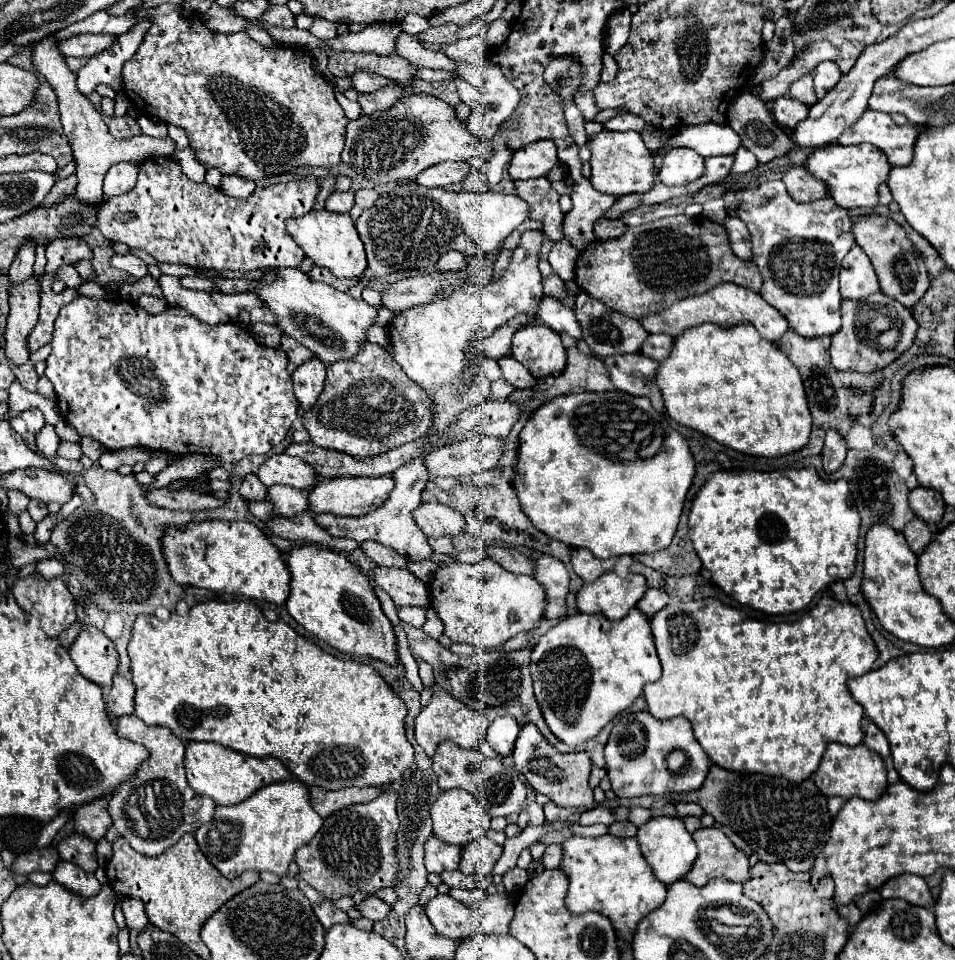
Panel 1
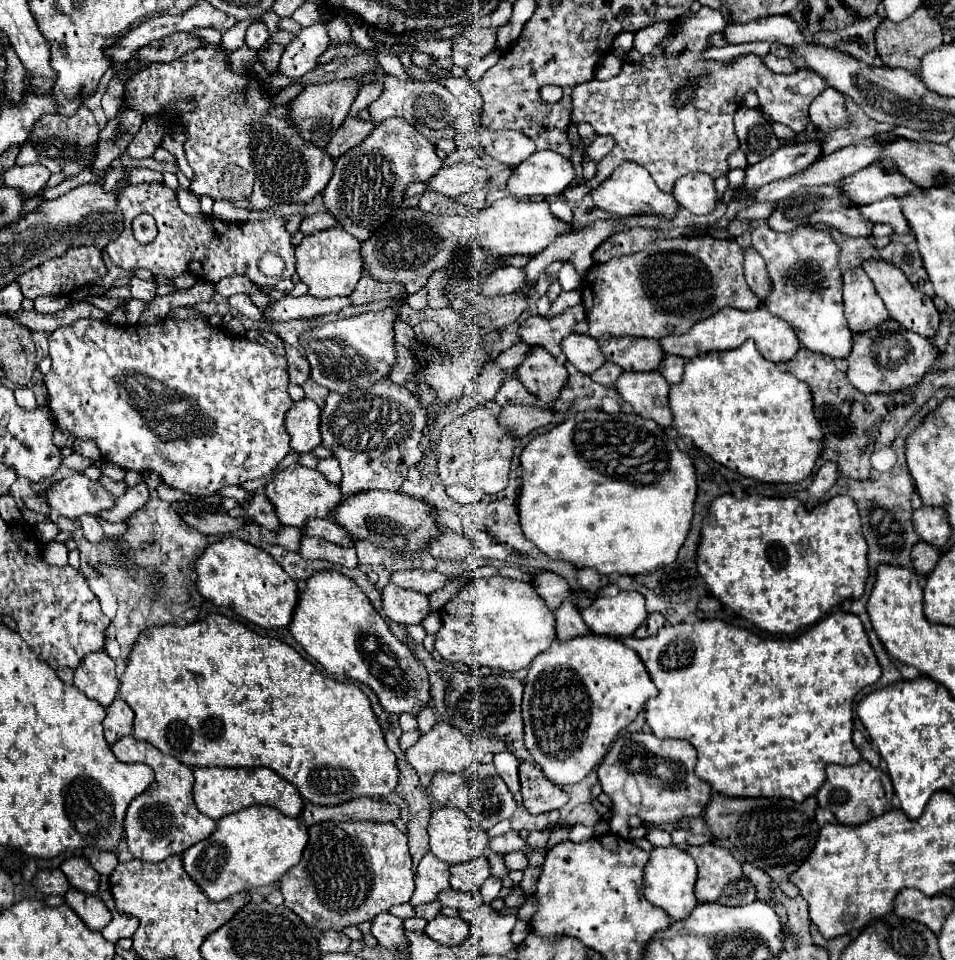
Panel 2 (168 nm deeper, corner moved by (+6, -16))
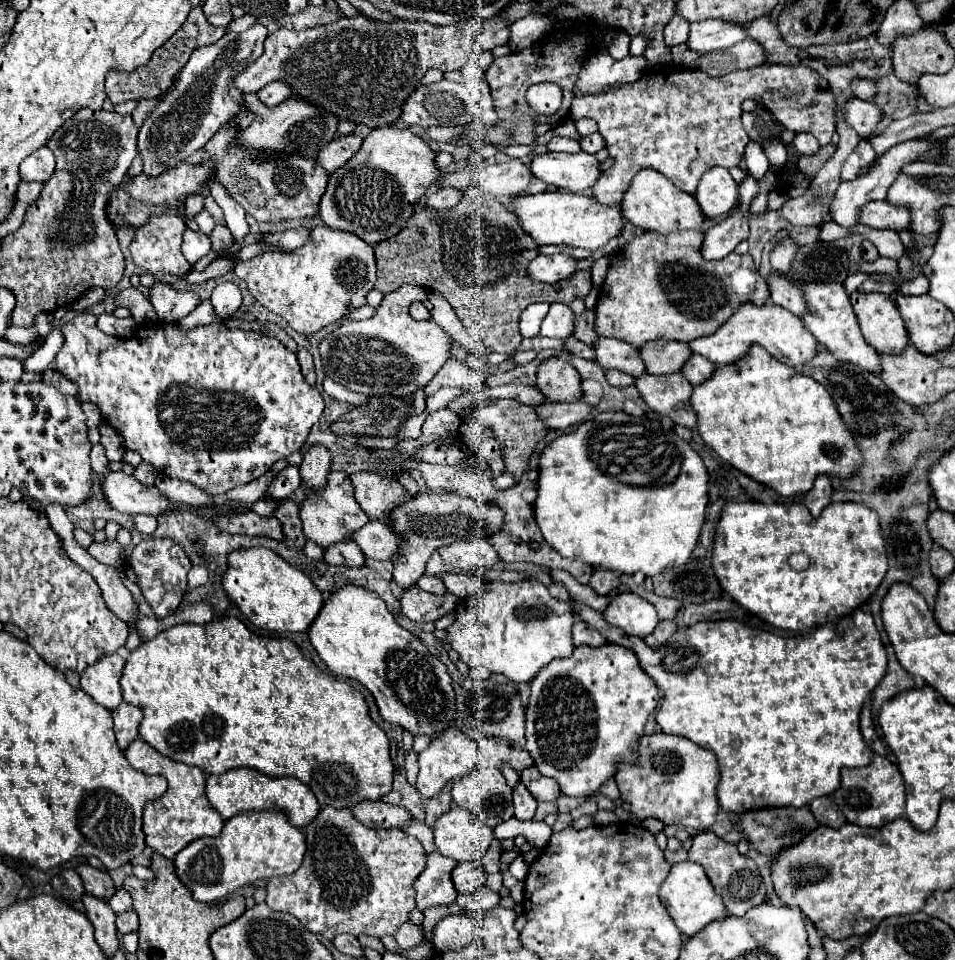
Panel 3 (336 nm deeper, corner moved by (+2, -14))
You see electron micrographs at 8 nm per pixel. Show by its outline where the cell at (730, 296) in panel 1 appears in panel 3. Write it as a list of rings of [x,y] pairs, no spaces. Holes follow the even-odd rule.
[[[743,304],[723,326],[719,326],[717,332],[689,342],[695,354],[701,354],[715,364],[729,364],[743,358],[751,344],[761,344],[773,358],[787,366],[803,366],[817,352],[817,340],[803,328],[801,320],[795,314],[787,312],[785,308],[773,304],[765,306]]]

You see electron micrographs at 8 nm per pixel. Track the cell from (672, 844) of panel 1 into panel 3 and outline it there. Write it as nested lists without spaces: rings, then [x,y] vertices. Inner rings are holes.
[[[697,862],[673,864],[667,878],[665,878],[665,882],[659,888],[659,898],[661,898],[663,906],[667,908],[667,912],[671,914],[671,918],[675,920],[675,926],[685,936],[693,936],[695,932],[705,928],[709,922],[727,916],[727,910],[723,906],[721,896],[713,890],[711,882],[707,880],[705,870]]]

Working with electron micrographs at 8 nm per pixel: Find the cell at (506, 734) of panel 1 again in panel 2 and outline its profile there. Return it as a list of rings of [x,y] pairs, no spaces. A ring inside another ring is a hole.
[[[501,752],[501,754],[495,754],[495,762],[493,764],[495,764],[499,776],[503,778],[503,782],[507,784],[507,788],[511,790],[511,794],[517,794],[521,790],[517,758],[513,754],[509,754],[509,752]]]

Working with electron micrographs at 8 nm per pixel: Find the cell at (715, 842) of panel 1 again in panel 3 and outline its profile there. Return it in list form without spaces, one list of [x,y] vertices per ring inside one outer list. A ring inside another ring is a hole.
[[[707,830],[707,832],[701,832],[701,834],[693,836],[693,846],[689,850],[689,860],[699,862],[703,866],[703,870],[707,872],[709,882],[721,894],[729,914],[743,916],[749,908],[753,908],[753,906],[757,906],[759,902],[765,900],[765,884],[763,884],[763,878],[757,870],[757,864],[751,858],[741,856],[737,846],[727,844],[725,840],[721,840],[713,832]]]

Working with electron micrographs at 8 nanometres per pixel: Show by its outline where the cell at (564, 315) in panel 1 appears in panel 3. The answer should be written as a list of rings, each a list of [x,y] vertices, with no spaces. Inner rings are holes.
[[[599,336],[591,348],[595,350],[595,362],[605,368],[605,370],[611,370],[611,368],[617,368],[621,372],[627,372],[631,376],[639,376],[645,372],[645,366],[641,362],[641,358],[637,356],[637,348],[635,346],[629,346],[627,342],[619,342],[615,338],[603,338]]]

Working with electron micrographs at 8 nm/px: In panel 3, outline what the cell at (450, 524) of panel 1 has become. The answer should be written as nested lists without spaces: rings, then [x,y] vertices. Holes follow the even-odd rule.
[[[483,538],[453,542],[449,546],[439,548],[439,554],[445,564],[453,568],[461,568],[463,572],[475,572],[475,574],[489,570],[499,560],[493,546]]]

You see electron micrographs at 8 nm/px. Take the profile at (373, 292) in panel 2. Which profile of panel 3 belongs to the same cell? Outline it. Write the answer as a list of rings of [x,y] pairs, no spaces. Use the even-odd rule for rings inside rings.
[[[463,198],[457,206],[447,210],[431,210],[429,206],[419,206],[409,218],[407,226],[389,240],[383,240],[375,246],[377,262],[377,282],[375,290],[381,294],[393,292],[403,284],[417,284],[423,288],[433,288],[439,292],[455,310],[467,334],[477,334],[483,340],[487,352],[513,354],[521,344],[523,336],[519,334],[519,316],[533,302],[565,302],[569,304],[575,296],[585,298],[591,286],[591,272],[577,272],[577,286],[561,286],[531,282],[525,278],[525,266],[531,258],[537,256],[537,244],[517,226],[515,218],[497,198]]]

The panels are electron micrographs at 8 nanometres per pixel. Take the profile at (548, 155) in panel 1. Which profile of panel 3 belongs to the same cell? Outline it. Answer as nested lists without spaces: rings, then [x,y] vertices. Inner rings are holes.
[[[545,152],[531,160],[531,174],[565,192],[581,194],[599,178],[599,162],[587,152]]]

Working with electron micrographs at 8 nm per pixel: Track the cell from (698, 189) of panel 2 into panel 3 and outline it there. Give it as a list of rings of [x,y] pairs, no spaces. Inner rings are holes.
[[[711,168],[699,180],[693,196],[707,218],[725,216],[737,206],[737,182],[731,178],[729,170]]]

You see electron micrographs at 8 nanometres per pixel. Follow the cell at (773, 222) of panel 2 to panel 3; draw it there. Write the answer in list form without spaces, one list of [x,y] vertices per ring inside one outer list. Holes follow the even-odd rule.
[[[867,202],[859,212],[859,224],[877,230],[907,230],[909,212],[889,202]]]

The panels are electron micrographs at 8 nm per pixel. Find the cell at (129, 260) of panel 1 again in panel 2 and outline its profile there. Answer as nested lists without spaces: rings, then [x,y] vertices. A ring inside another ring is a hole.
[[[131,278],[131,294],[133,298],[139,298],[143,302],[151,302],[157,296],[157,284],[145,282],[139,278]]]

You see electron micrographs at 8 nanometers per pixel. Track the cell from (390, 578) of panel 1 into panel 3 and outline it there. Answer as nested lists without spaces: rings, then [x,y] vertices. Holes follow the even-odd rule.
[[[411,586],[403,590],[401,598],[401,614],[415,622],[433,622],[445,616],[447,612],[453,612],[457,606],[457,596],[445,594],[445,596],[433,596],[417,586]]]

